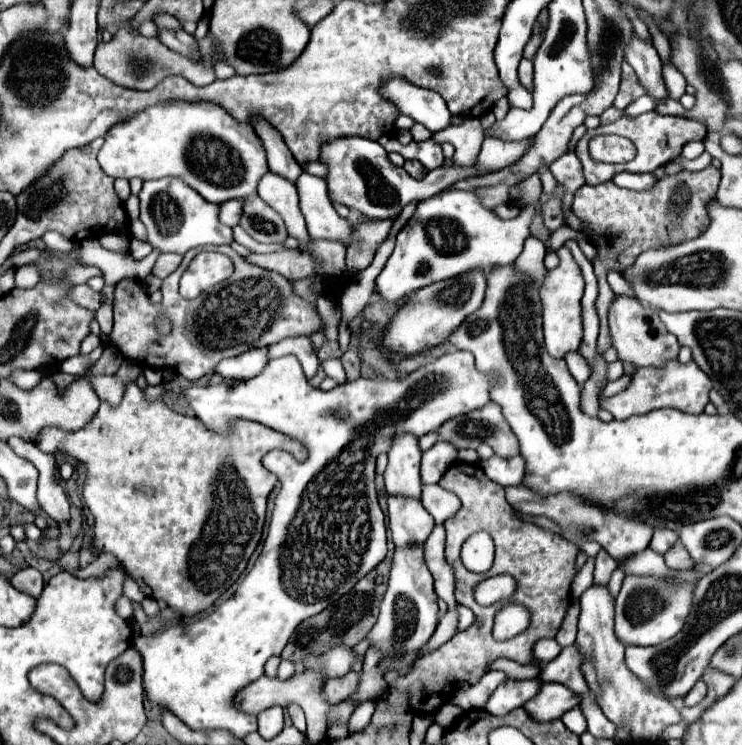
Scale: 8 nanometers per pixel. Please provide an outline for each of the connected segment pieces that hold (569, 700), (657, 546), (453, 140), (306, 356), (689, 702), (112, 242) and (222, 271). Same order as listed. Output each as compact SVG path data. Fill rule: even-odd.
M543 683L537 697L525 703L525 709L533 719L559 719L565 711L581 703L581 695L567 689L561 683Z
M657 527L655 529L655 533L653 533L653 539L651 539L651 543L649 543L649 547L653 549L653 551L657 551L657 553L665 553L675 541L677 541L677 533L675 531L671 531L671 529L663 529L663 527Z
M467 119L461 125L451 125L443 131L433 133L431 139L440 144L448 142L455 145L453 163L473 165L477 161L485 133L479 119Z
M309 337L287 338L277 345L269 347L268 358L270 360L284 355L295 355L299 359L307 379L311 379L319 369L319 361L317 361L317 355L311 347Z
M699 679L697 683L695 683L695 687L685 695L685 705L687 707L693 707L693 705L697 705L703 697L705 697L705 693L707 693L707 687L705 687L705 683L703 683L703 679Z
M115 233L99 237L99 243L105 249L111 249L111 251L119 251L119 253L127 253L129 251L129 239L121 237L121 235L115 235Z
M199 253L181 277L181 297L195 299L209 287L225 281L233 273L233 263L221 253Z

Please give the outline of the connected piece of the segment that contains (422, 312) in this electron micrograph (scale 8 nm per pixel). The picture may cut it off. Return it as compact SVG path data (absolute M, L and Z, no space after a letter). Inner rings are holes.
M471 269L463 275L457 275L457 277L451 277L451 279L419 289L393 317L381 341L381 347L385 347L387 351L415 355L429 347L445 343L449 333L459 323L463 323L467 315L471 315L473 311L481 307L483 295L485 295L485 271L483 269Z

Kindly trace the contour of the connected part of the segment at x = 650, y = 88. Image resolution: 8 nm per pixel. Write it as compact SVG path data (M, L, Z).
M631 35L631 39L625 41L625 61L635 69L641 85L647 87L647 95L655 95L657 101L667 99L667 89L661 77L663 65L651 39Z

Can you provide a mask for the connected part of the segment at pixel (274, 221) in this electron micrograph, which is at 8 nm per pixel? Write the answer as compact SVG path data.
M259 195L245 199L245 211L239 225L259 243L283 243L289 237L281 215L261 201Z

